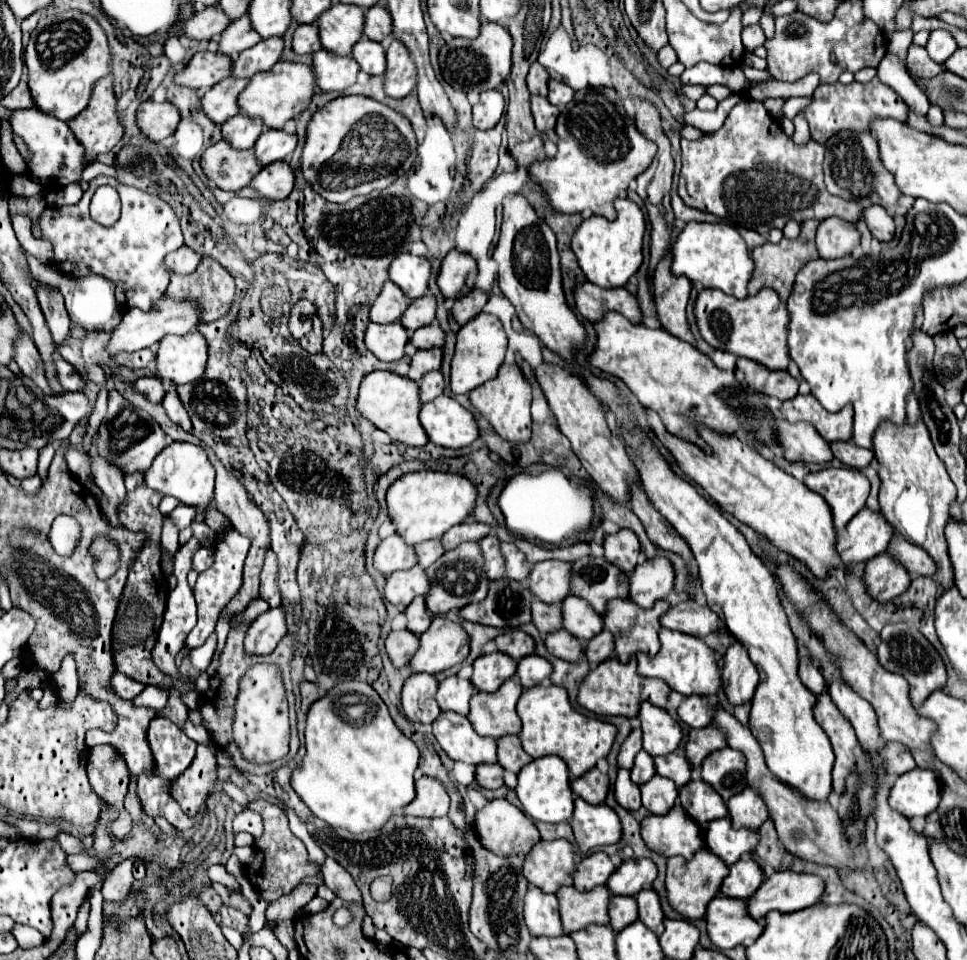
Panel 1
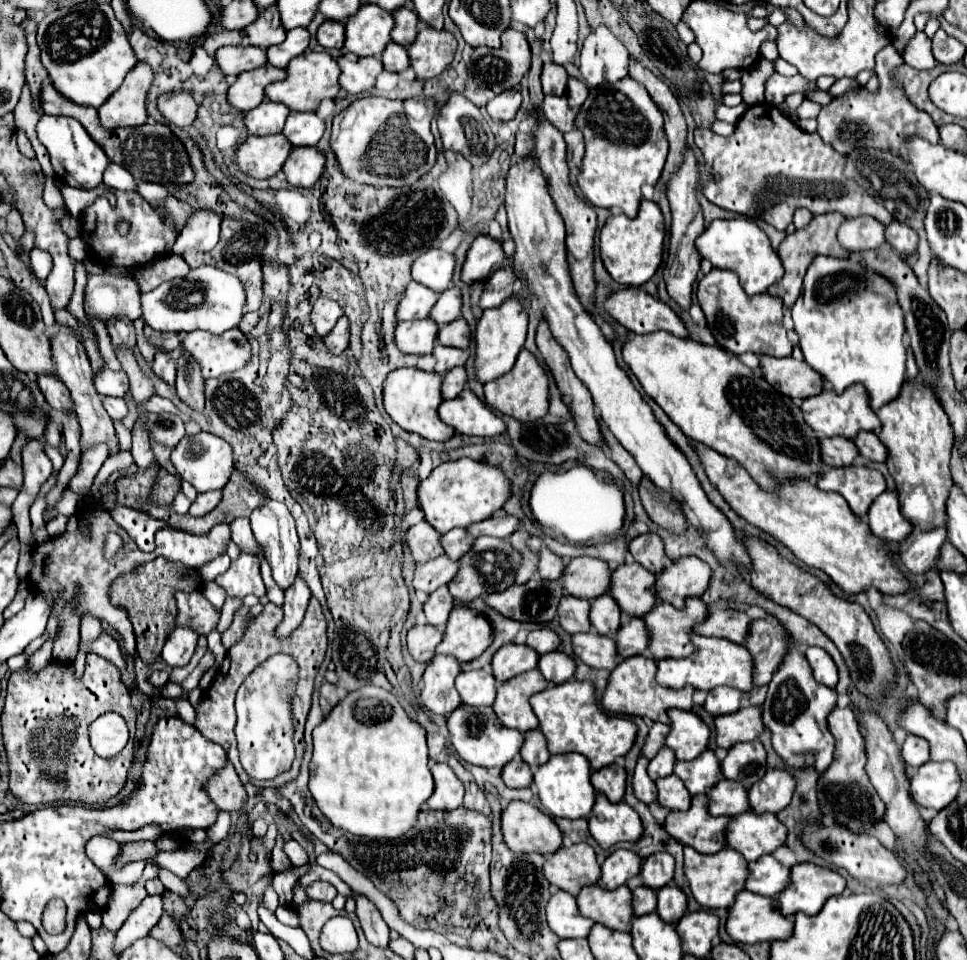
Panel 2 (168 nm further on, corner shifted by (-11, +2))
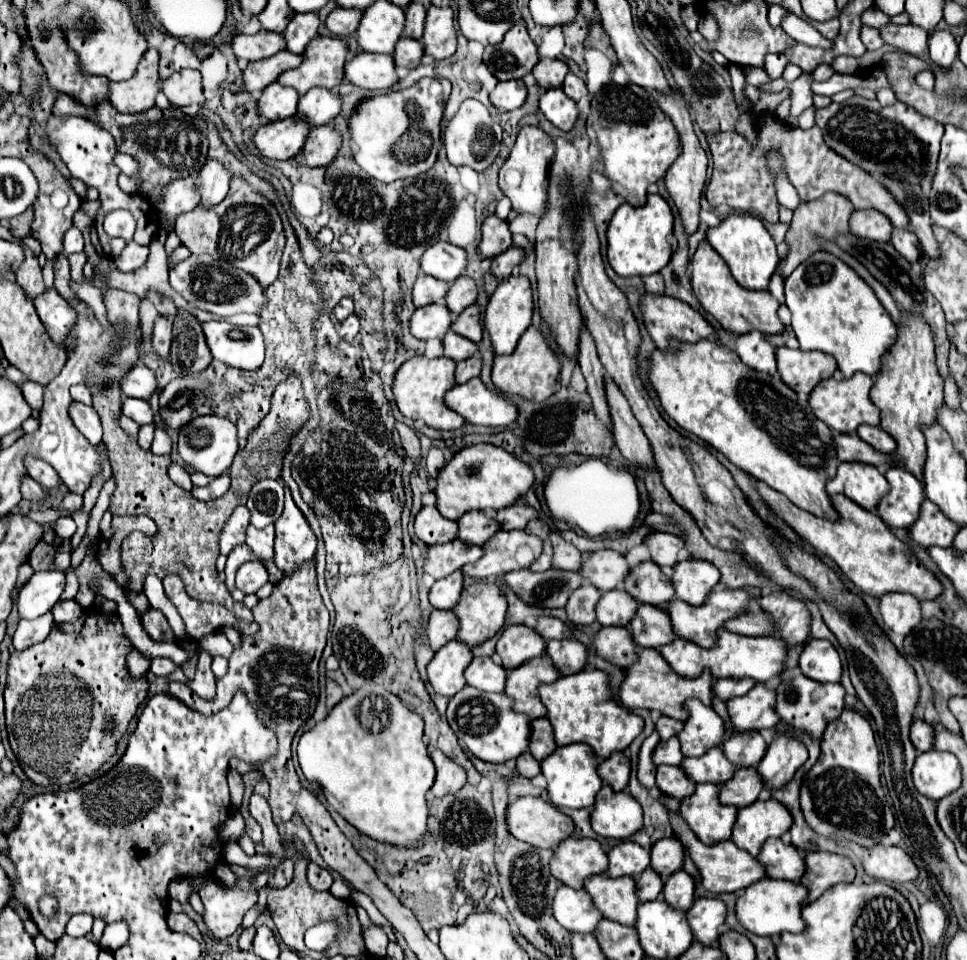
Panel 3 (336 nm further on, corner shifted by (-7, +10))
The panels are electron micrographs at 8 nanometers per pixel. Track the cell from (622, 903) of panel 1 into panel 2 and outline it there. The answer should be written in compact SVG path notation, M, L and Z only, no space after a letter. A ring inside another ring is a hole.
M642 885L636 887L632 891L632 909L634 909L634 917L652 913L656 909L656 893Z

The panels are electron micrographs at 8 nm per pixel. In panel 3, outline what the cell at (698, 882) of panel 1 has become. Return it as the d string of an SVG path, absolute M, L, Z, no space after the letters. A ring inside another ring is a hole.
M670 811L670 825L674 829L674 835L688 847L688 853L690 853L692 861L696 863L696 867L702 875L702 885L708 891L712 891L712 893L732 893L732 891L746 889L748 885L766 877L764 865L756 857L752 857L748 851L736 847L732 841L722 841L722 843L716 843L716 845L700 843L698 837L688 827L688 823L682 819L682 815L674 813L674 811Z

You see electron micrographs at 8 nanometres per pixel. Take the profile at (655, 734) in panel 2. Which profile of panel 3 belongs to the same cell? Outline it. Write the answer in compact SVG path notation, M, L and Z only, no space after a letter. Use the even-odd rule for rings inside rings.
M660 717L660 721L656 723L656 729L658 729L662 741L668 741L672 735L678 735L682 731L682 727L684 727L684 721L678 721L672 717Z

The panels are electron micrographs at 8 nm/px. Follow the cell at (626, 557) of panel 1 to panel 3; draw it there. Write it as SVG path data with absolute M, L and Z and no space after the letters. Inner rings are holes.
M650 533L644 543L650 549L652 561L660 567L674 567L678 563L678 551L684 547L682 537L672 533Z

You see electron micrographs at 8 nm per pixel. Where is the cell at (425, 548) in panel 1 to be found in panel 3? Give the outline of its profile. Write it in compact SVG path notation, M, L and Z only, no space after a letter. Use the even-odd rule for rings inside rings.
M468 511L458 519L460 531L458 539L474 543L474 545L484 545L492 535L496 535L502 527L496 519L488 517L486 511Z

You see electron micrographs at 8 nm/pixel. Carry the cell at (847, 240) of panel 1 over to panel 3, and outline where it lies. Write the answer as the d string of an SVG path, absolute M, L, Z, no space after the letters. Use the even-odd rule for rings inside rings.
M874 209L866 211L854 211L850 217L850 231L858 237L870 239L870 241L884 241L888 243L892 237L892 223L886 215L880 215Z

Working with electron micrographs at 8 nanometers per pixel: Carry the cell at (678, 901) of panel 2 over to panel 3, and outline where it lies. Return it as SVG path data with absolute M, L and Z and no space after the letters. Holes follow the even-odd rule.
M680 869L672 877L668 877L662 889L662 895L668 901L668 905L672 905L674 909L686 911L694 903L694 889L696 889L694 879L686 871Z

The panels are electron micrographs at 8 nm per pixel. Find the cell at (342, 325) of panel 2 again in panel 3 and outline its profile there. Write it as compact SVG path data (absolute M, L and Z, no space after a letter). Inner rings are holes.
M350 315L346 321L340 323L340 335L346 339L346 341L352 341L360 331L360 319L356 315Z

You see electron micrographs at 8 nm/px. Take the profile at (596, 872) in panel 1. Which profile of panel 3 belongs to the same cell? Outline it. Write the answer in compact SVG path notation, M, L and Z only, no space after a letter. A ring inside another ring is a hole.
M624 841L616 845L610 853L610 867L606 871L608 877L640 877L640 873L650 865L650 853L642 845L634 841Z

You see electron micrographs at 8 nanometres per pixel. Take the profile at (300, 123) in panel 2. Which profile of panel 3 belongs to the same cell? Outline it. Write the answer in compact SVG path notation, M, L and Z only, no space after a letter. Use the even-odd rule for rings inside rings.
M314 87L298 101L298 115L306 119L310 125L326 125L330 123L342 109L342 97L332 89Z

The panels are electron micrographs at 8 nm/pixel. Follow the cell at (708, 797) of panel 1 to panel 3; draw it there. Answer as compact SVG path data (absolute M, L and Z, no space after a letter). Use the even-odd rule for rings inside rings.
M742 767L736 771L734 779L720 785L720 801L724 805L734 805L738 809L754 803L764 787L764 779L754 767Z

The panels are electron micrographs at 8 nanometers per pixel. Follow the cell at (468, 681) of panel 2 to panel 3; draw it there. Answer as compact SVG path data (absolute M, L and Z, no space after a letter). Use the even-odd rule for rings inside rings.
M476 657L466 669L468 685L480 691L502 693L506 687L506 677L508 677L508 671L492 657Z

